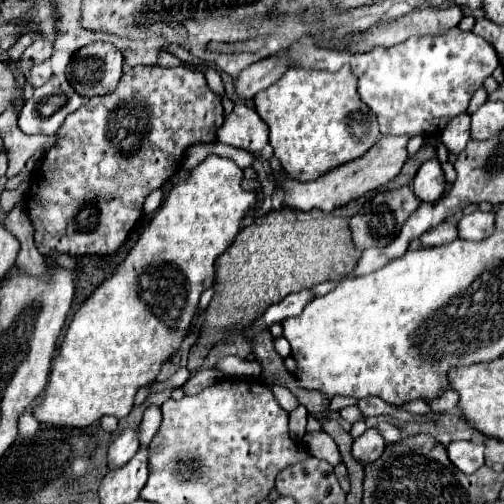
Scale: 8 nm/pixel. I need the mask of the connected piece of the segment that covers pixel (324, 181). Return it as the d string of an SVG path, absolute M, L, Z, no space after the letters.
M382 135L378 139L378 143L360 159L354 159L350 163L344 163L342 167L336 167L332 171L328 171L326 175L314 179L314 181L306 181L306 183L300 183L300 181L292 181L292 179L286 179L284 181L284 205L286 207L294 207L294 209L300 209L300 211L310 211L310 209L322 209L322 211L332 211L336 207L342 207L346 205L348 201L352 199L358 199L362 197L364 193L368 191L374 191L382 185L386 185L388 181L392 181L402 165L406 163L408 159L408 153L406 153L406 143L408 143L408 137L394 137L394 135Z

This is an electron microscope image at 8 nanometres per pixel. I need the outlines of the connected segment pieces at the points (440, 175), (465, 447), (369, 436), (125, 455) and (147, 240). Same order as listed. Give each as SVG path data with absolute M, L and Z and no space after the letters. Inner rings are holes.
M430 159L418 169L418 173L412 181L412 189L420 201L434 203L442 197L442 193L446 189L446 179L444 179L444 171L442 171L438 159Z
M454 441L446 447L450 461L466 475L484 465L484 443L480 441Z
M366 429L364 435L354 439L352 455L354 455L354 459L358 459L358 463L362 463L366 467L366 465L374 463L374 459L378 459L378 455L382 455L384 447L386 447L386 443L384 443L382 435L376 429Z
M128 429L128 431L120 433L108 449L108 467L118 469L118 467L126 465L126 461L130 461L136 455L138 447L140 447L138 429Z
M210 155L192 169L186 181L174 185L168 191L166 201L156 211L154 219L134 243L126 259L118 265L114 275L84 301L70 321L70 329L66 331L66 337L54 359L54 369L50 371L46 397L42 399L42 405L34 409L34 417L40 423L88 427L102 415L114 415L122 419L130 413L136 391L150 385L160 373L164 361L168 361L182 345L196 315L202 291L214 283L216 257L230 247L240 231L244 213L256 203L254 195L242 189L242 179L244 171L232 159Z

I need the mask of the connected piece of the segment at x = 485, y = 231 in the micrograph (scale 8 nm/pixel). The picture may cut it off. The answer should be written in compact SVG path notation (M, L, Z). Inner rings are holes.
M474 211L464 215L458 223L458 233L462 239L488 239L494 233L494 211Z

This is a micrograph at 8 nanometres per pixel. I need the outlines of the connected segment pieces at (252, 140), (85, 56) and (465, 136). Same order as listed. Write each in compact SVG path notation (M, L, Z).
M234 105L234 111L218 129L218 141L250 153L260 153L268 145L268 129L252 107Z
M104 41L82 47L66 67L66 79L82 97L106 95L122 77L122 53Z
M462 113L446 125L446 129L442 131L442 143L450 153L458 155L466 149L466 141L470 141L470 115Z

